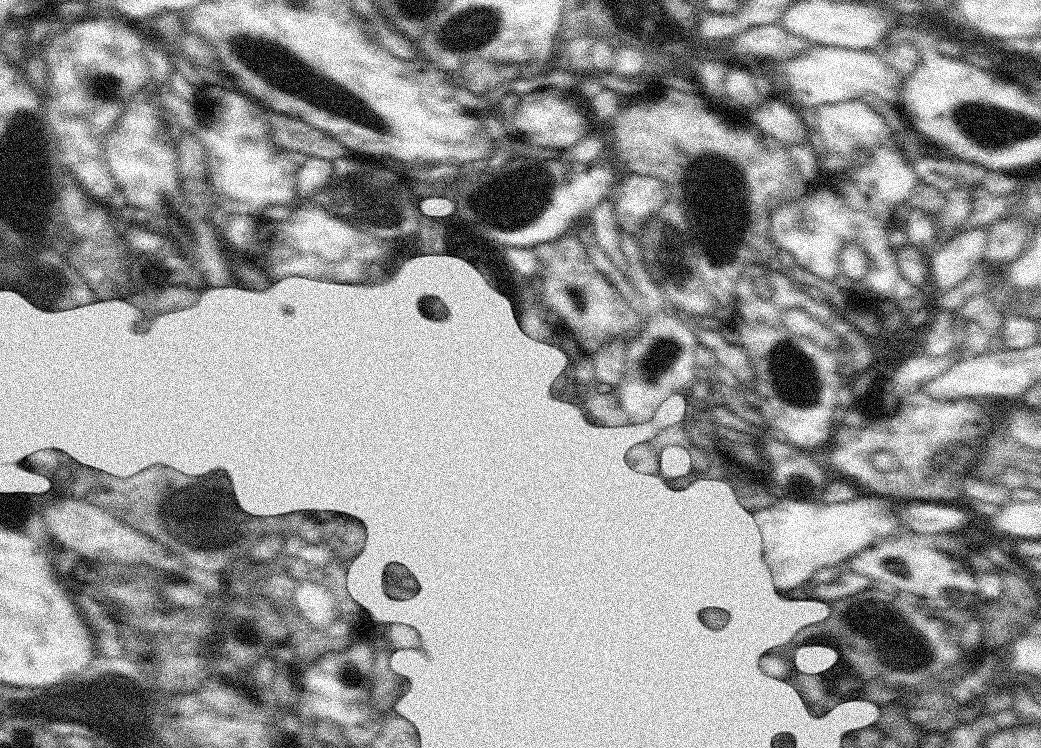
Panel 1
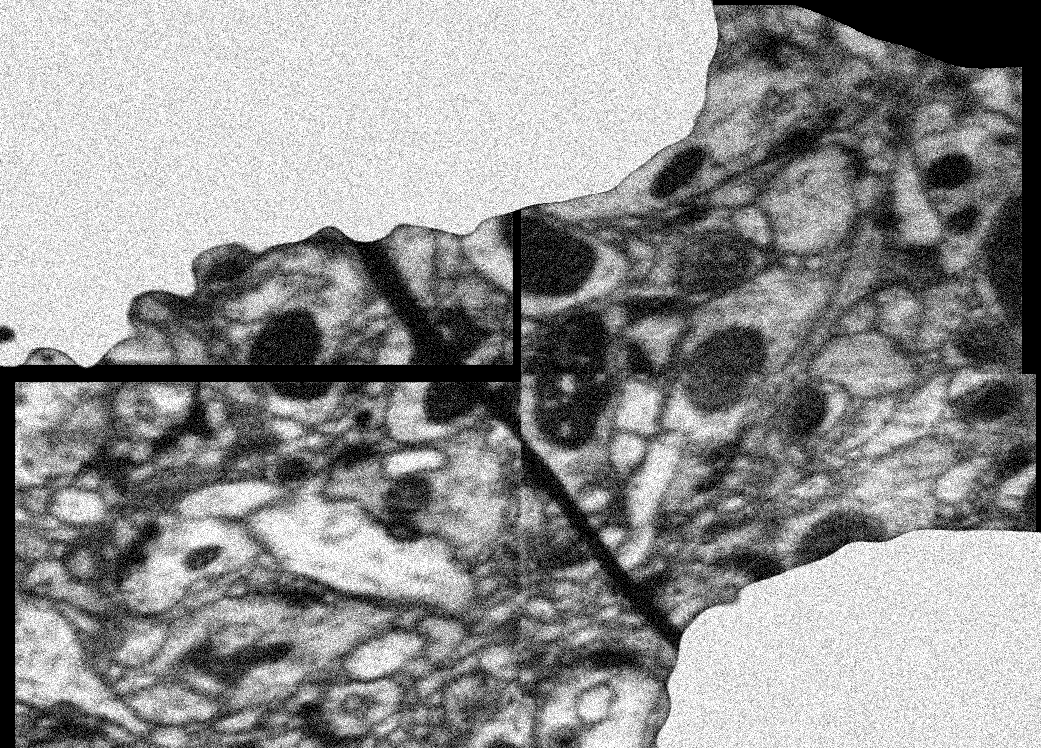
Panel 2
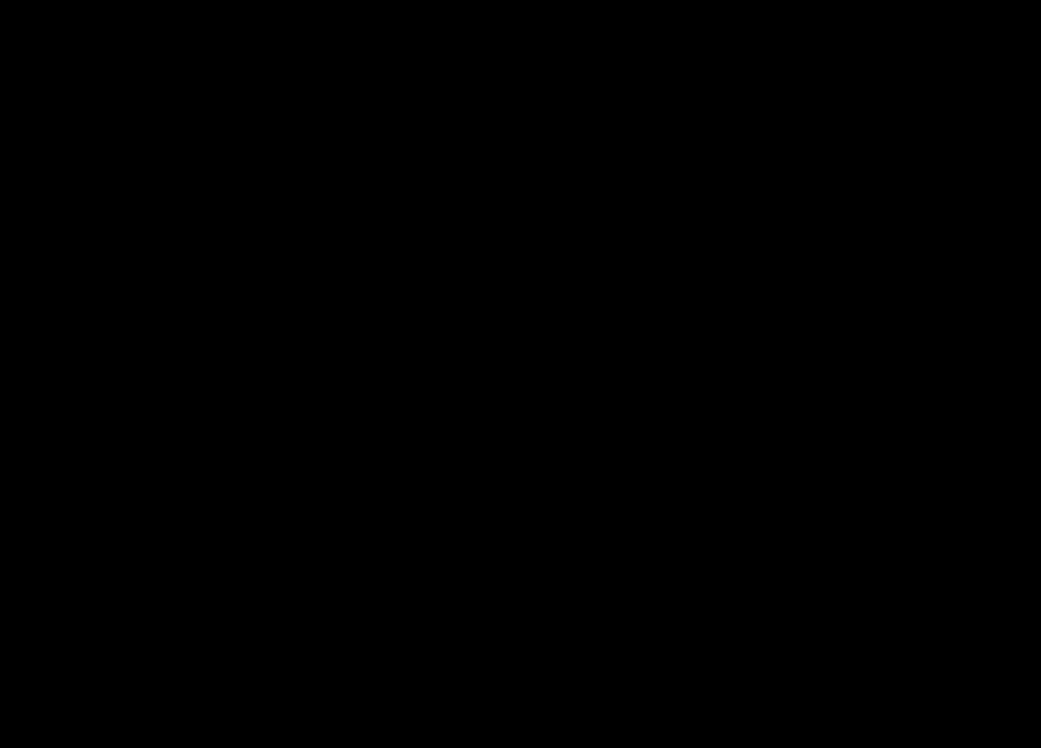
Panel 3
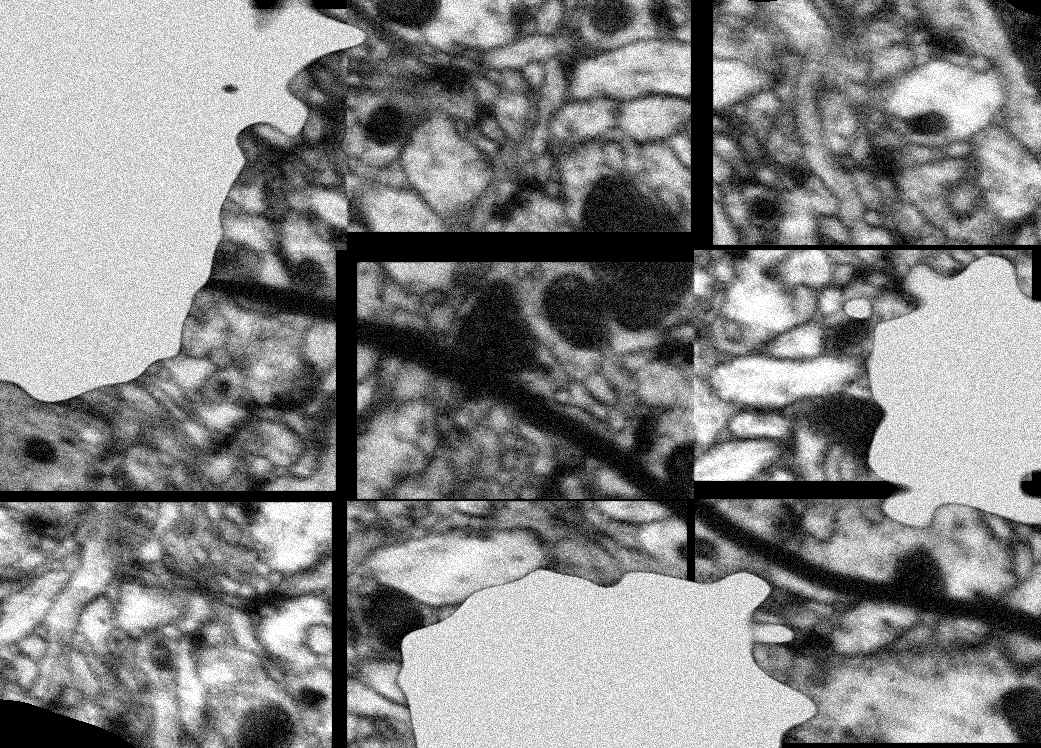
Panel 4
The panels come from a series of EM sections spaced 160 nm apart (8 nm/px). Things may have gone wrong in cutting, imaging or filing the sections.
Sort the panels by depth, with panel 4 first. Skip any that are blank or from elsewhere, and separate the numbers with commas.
4, 2, 1

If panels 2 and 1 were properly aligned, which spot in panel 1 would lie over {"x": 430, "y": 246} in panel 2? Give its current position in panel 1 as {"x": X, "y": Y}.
{"x": 622, "y": 203}

